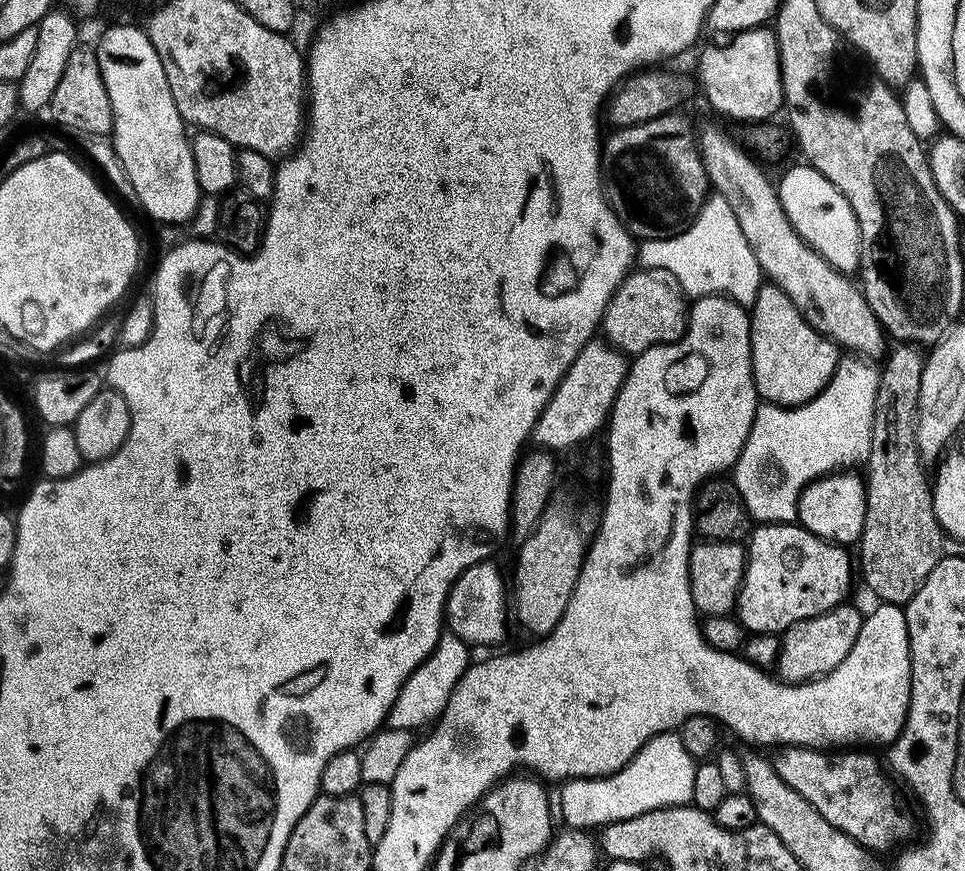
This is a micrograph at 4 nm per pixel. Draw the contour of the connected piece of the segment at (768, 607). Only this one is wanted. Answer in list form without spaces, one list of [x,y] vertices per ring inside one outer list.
[[[761,523],[751,529],[746,540],[746,559],[744,562],[744,581],[740,584],[740,591],[736,598],[735,615],[738,617],[745,629],[752,634],[782,634],[791,624],[802,622],[806,618],[814,618],[823,612],[829,612],[831,608],[836,608],[839,604],[845,603],[849,599],[848,591],[852,588],[852,572],[854,576],[854,560],[848,557],[849,549],[839,544],[834,544],[816,536],[810,530],[801,528],[799,523]]]

